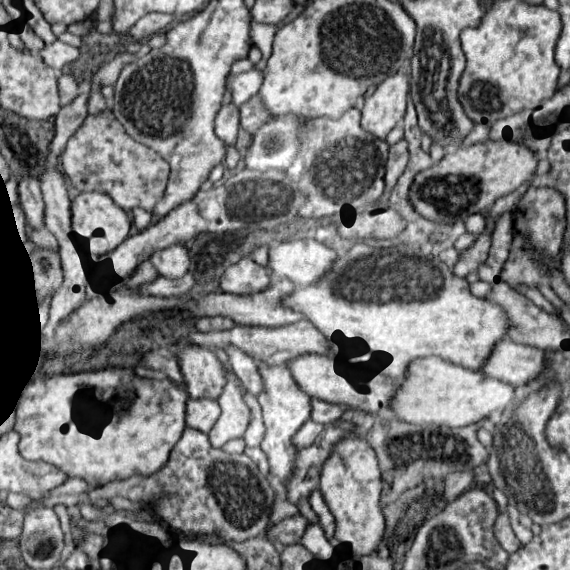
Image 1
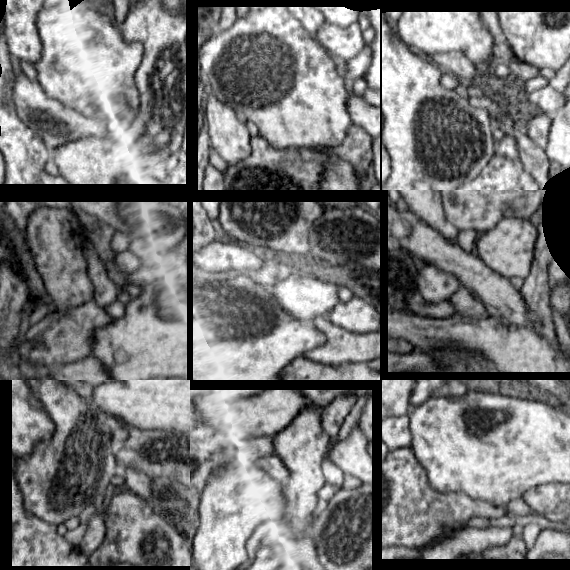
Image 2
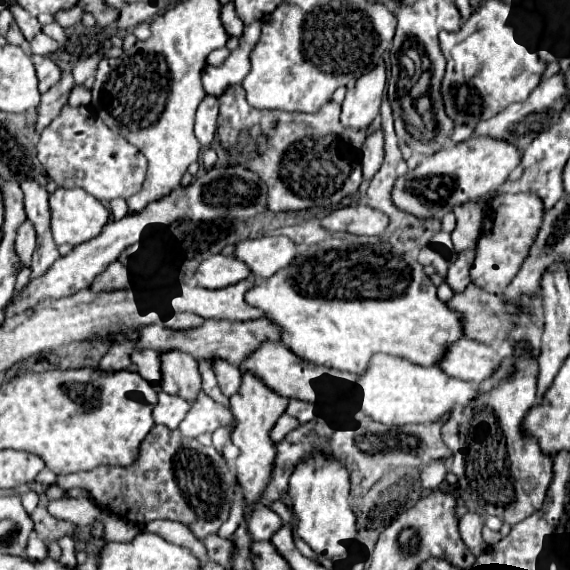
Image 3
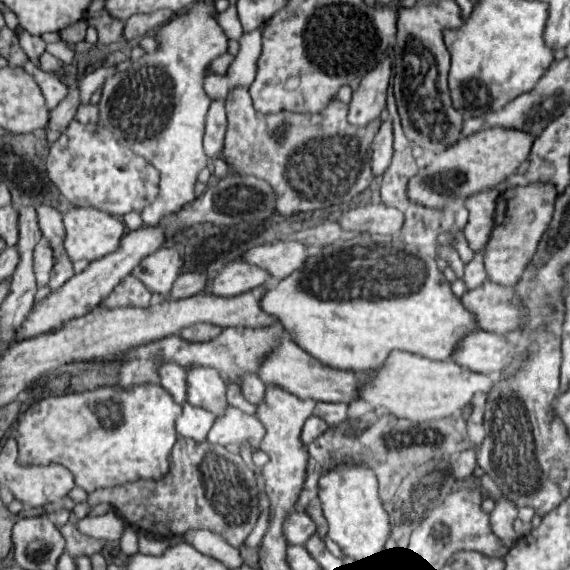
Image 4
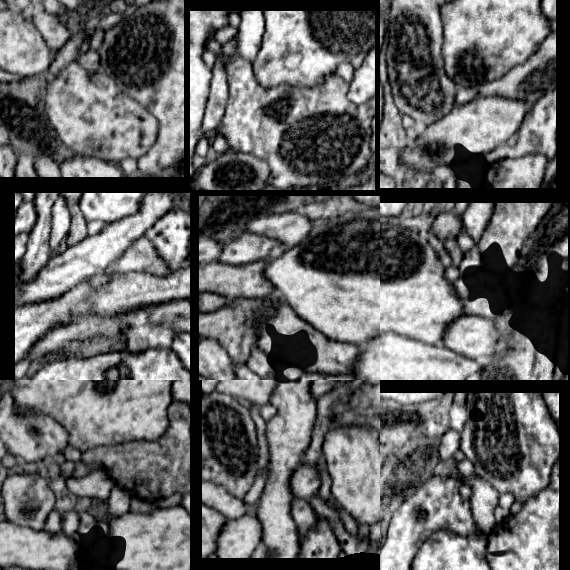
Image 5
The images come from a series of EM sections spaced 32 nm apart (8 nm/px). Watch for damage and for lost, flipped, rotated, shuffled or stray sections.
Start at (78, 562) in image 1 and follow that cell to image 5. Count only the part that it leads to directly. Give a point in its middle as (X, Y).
(54, 524)

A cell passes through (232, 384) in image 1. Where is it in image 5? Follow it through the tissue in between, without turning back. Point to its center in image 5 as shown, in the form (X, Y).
(248, 382)

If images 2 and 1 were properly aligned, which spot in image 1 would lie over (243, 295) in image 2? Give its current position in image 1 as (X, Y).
(358, 260)

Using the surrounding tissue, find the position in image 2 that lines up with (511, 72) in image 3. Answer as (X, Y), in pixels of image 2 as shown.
(66, 68)

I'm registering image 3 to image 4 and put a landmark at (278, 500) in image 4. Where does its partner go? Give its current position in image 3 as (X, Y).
(248, 495)

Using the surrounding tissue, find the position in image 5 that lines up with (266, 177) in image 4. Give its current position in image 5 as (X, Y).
(264, 152)

